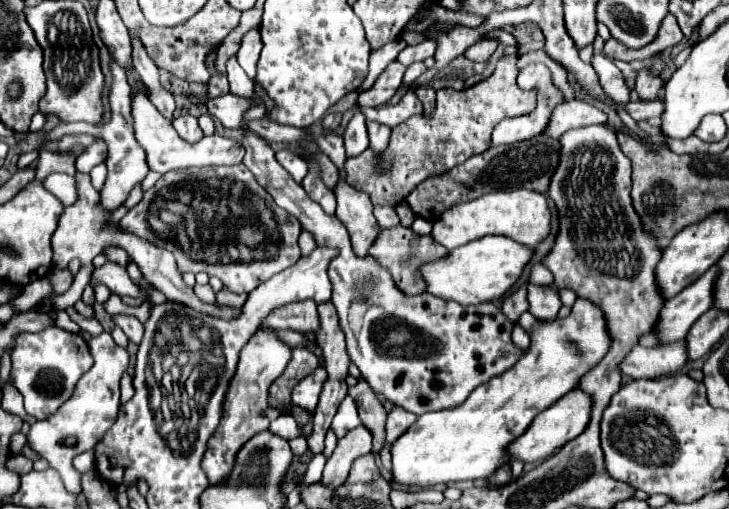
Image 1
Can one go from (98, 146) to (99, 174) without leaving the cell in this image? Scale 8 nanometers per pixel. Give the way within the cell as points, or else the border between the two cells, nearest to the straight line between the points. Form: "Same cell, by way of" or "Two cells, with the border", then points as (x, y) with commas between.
Two cells, with the border (89, 174), (91, 173), (95, 165), (106, 162)

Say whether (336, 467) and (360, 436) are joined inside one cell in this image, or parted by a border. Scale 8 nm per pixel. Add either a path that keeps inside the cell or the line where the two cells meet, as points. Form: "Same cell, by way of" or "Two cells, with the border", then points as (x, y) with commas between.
Same cell, by way of (351, 453)

